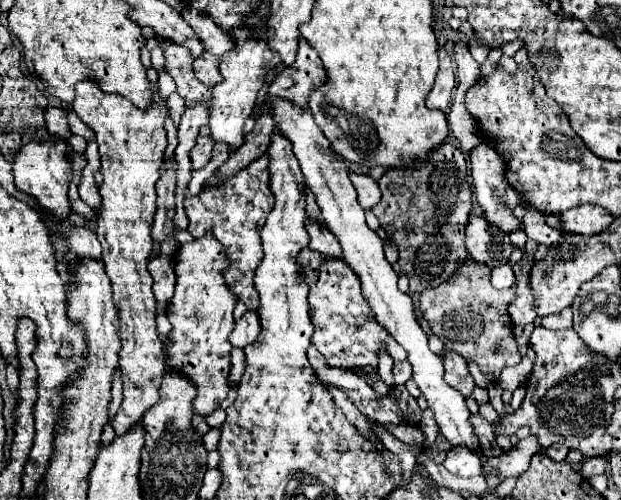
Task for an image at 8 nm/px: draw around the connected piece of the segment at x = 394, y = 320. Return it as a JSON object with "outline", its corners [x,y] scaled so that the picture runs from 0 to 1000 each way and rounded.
{"outline":[[[428,190],[428,202],[435,210],[435,226],[441,234],[441,250],[470,286],[470,302],[477,318],[483,322],[483,338],[493,362],[493,374],[509,390],[512,414],[519,422],[519,434],[528,450],[528,458],[544,474],[551,498],[554,498],[554,522],[570,538],[583,566],[583,590],[589,594],[602,638],[657,702],[657,722],[663,730],[663,758],[680,782],[680,790],[689,802],[689,814],[699,826],[699,838],[705,846],[709,866],[728,886],[728,894],[757,894],[757,902],[776,910],[773,882],[763,866],[763,854],[757,850],[757,822],[747,806],[747,790],[718,770],[712,758],[715,730],[712,718],[689,698],[689,674],[673,650],[667,634],[663,598],[657,586],[647,586],[638,570],[641,550],[631,538],[631,530],[618,514],[615,478],[589,450],[586,442],[586,418],[573,402],[573,378],[560,354],[560,338],[551,318],[538,310],[531,298],[531,282],[522,274],[522,266],[506,246],[499,222],[480,218],[480,210],[454,198],[454,194],[435,194]]]}

